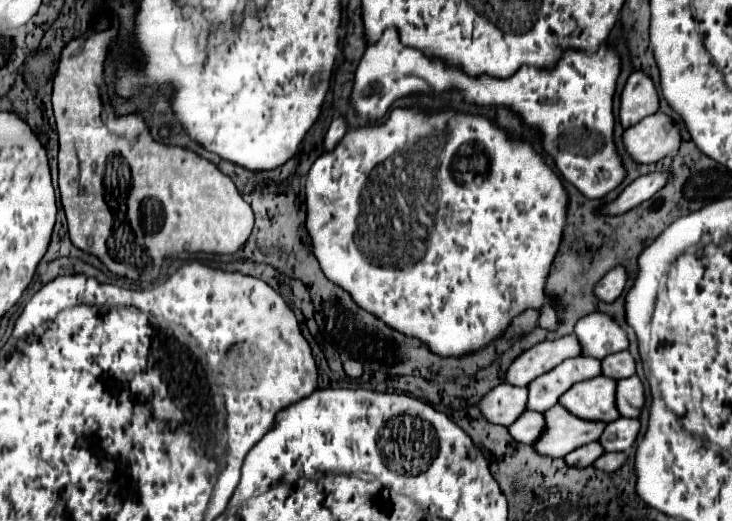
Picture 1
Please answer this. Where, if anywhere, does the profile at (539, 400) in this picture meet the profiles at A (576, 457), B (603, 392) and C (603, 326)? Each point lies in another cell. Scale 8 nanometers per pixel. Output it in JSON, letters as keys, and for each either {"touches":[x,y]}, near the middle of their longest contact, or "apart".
{"A":"apart","B":{"touches":[576,383]},"C":{"touches":[591,357]}}

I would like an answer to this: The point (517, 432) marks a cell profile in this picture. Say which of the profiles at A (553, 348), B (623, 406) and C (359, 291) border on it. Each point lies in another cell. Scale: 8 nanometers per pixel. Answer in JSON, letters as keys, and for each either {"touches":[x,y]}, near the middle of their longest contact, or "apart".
{"A":"apart","B":"apart","C":"apart"}

